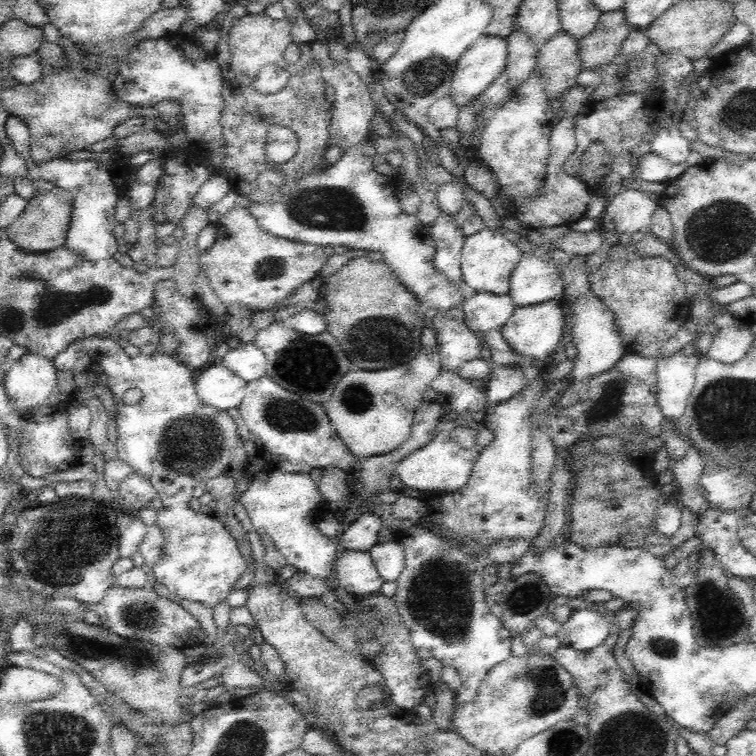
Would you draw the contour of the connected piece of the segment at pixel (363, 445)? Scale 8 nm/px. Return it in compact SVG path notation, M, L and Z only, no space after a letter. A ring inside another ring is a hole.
M422 346L420 354L404 368L393 366L388 370L348 372L322 405L334 432L338 433L351 454L358 458L387 454L398 449L410 436L416 409L423 401L422 395L442 369L437 348L428 352Z

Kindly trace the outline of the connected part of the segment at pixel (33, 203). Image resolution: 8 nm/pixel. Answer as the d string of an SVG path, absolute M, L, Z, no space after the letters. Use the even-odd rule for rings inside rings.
M56 186L46 194L37 192L28 201L22 214L5 228L5 233L23 251L29 253L50 252L65 244L72 207L73 194L68 190Z

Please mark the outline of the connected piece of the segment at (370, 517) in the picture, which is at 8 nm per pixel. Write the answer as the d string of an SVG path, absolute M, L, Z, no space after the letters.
M370 513L357 518L337 536L339 550L369 551L378 540L380 528L385 526L379 515Z

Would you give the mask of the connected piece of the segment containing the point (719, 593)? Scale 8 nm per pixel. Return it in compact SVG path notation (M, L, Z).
M708 548L699 550L700 559L697 560L697 567L694 568L696 575L695 581L685 588L686 605L690 608L691 618L693 619L694 634L696 641L703 647L728 647L734 649L741 642L749 641L748 627L750 611L743 602L730 590L728 586L728 573L721 567L715 554Z

